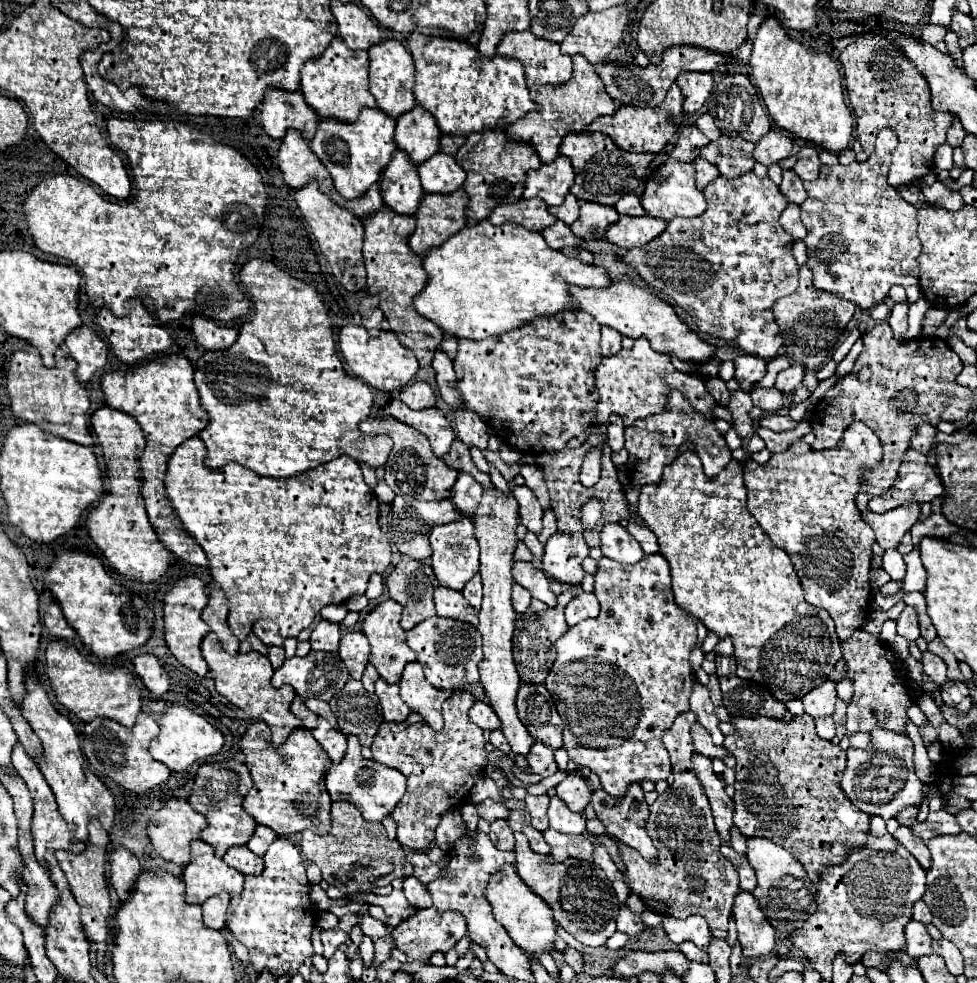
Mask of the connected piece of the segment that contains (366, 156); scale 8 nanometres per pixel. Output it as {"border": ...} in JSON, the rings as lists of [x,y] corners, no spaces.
{"border":[[[363,108],[357,122],[343,122],[337,118],[321,120],[315,138],[311,140],[311,148],[331,172],[337,192],[343,198],[357,198],[379,180],[383,168],[389,164],[391,154],[397,148],[393,142],[393,132],[395,120],[391,116],[379,108]]]}

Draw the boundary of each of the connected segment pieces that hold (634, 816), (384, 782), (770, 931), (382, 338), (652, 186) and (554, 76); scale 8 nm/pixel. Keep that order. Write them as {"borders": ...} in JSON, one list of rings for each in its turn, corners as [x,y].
{"borders":[[[[631,784],[631,788],[627,788],[627,796],[623,796],[623,800],[615,800],[613,796],[607,796],[607,792],[603,792],[603,788],[599,788],[599,790],[593,792],[591,804],[597,812],[597,818],[605,824],[609,836],[613,836],[617,840],[623,840],[631,848],[639,850],[647,860],[653,860],[657,856],[657,852],[655,852],[655,846],[653,846],[651,838],[645,832],[645,822],[649,818],[649,806],[647,806],[643,794],[645,792],[643,792],[641,784]]],[[[347,736],[347,752],[341,760],[341,764],[331,764],[327,776],[325,776],[325,786],[333,802],[337,800],[347,800],[355,808],[359,808],[361,816],[369,822],[379,822],[391,810],[397,806],[401,796],[405,794],[405,776],[397,772],[395,768],[387,768],[375,760],[367,760],[361,756],[361,744],[357,736]]],[[[739,892],[733,904],[743,956],[767,956],[775,948],[775,928],[763,916],[751,892]]],[[[343,326],[339,332],[339,350],[351,374],[383,392],[401,390],[419,370],[415,354],[409,348],[405,348],[391,330],[383,330],[377,338],[373,338],[367,334],[363,326]]],[[[667,158],[667,162],[663,162],[647,178],[645,190],[643,190],[643,196],[641,196],[641,204],[643,204],[643,208],[649,216],[663,218],[667,222],[677,218],[677,216],[683,216],[683,218],[699,216],[707,208],[703,192],[697,190],[697,186],[695,186],[695,168],[693,168],[693,164],[683,164],[683,162],[671,160],[671,158]]],[[[531,30],[509,32],[497,48],[499,56],[521,60],[527,84],[563,84],[571,78],[571,56],[559,50],[559,44],[535,36]]]]}

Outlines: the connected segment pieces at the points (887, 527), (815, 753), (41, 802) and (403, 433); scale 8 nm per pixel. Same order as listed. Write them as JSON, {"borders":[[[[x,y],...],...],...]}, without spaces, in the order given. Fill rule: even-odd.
{"borders":[[[[905,504],[901,508],[893,508],[891,512],[873,514],[865,512],[863,520],[875,530],[877,544],[887,548],[897,548],[903,534],[911,530],[911,526],[919,520],[919,504]]],[[[795,716],[783,724],[773,718],[733,718],[735,734],[725,736],[723,746],[735,756],[735,814],[733,820],[741,834],[763,836],[791,852],[805,868],[813,882],[819,882],[819,872],[831,864],[843,864],[853,850],[863,848],[869,836],[869,816],[859,812],[839,788],[839,780],[847,768],[847,756],[839,746],[823,740],[815,732],[811,716]]],[[[17,744],[15,750],[13,750],[13,766],[15,770],[19,772],[19,776],[25,780],[31,796],[33,796],[33,804],[35,804],[35,814],[33,814],[33,826],[31,826],[31,832],[33,832],[33,840],[35,840],[35,856],[37,856],[37,862],[47,870],[47,860],[45,860],[45,852],[47,850],[65,850],[69,854],[81,854],[85,852],[85,846],[83,844],[77,844],[71,836],[71,832],[67,830],[67,824],[63,820],[63,816],[59,816],[59,810],[57,810],[57,804],[55,804],[55,796],[51,792],[51,788],[47,788],[47,780],[43,780],[43,774],[39,772],[39,768],[35,768],[35,762],[25,754],[23,746]]],[[[385,416],[385,418],[367,418],[359,424],[359,428],[367,434],[387,434],[393,440],[391,456],[385,464],[385,482],[391,486],[391,490],[407,500],[443,500],[451,494],[451,488],[459,476],[457,470],[449,468],[441,458],[437,458],[427,438],[421,432],[415,432],[413,428],[407,428],[407,424],[399,424],[399,420]]]]}

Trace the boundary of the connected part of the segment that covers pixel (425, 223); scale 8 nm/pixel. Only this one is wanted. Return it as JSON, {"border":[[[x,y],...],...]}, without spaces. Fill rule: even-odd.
{"border":[[[463,188],[441,196],[425,194],[417,212],[417,228],[409,236],[409,246],[415,254],[425,254],[429,248],[443,244],[465,226],[465,206],[469,198]]]}

